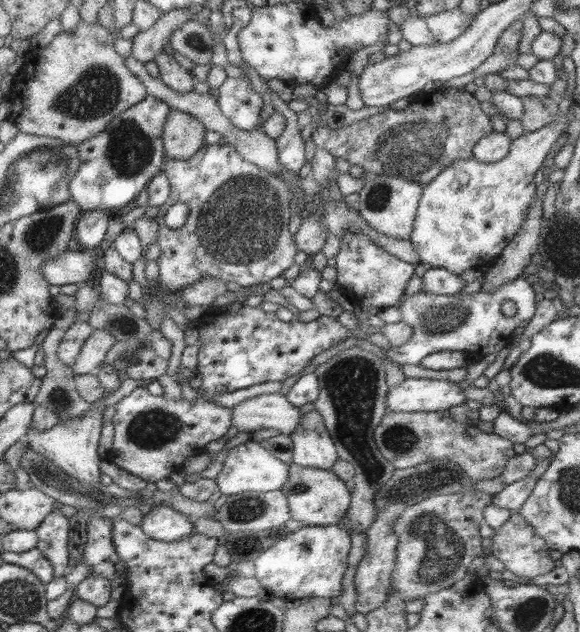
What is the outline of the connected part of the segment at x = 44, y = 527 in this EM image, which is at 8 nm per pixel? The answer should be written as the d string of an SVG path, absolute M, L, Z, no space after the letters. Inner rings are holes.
M55 506L43 520L39 522L35 530L38 536L35 548L38 548L43 556L53 567L53 579L69 573L68 563L68 534L70 531L68 518Z

